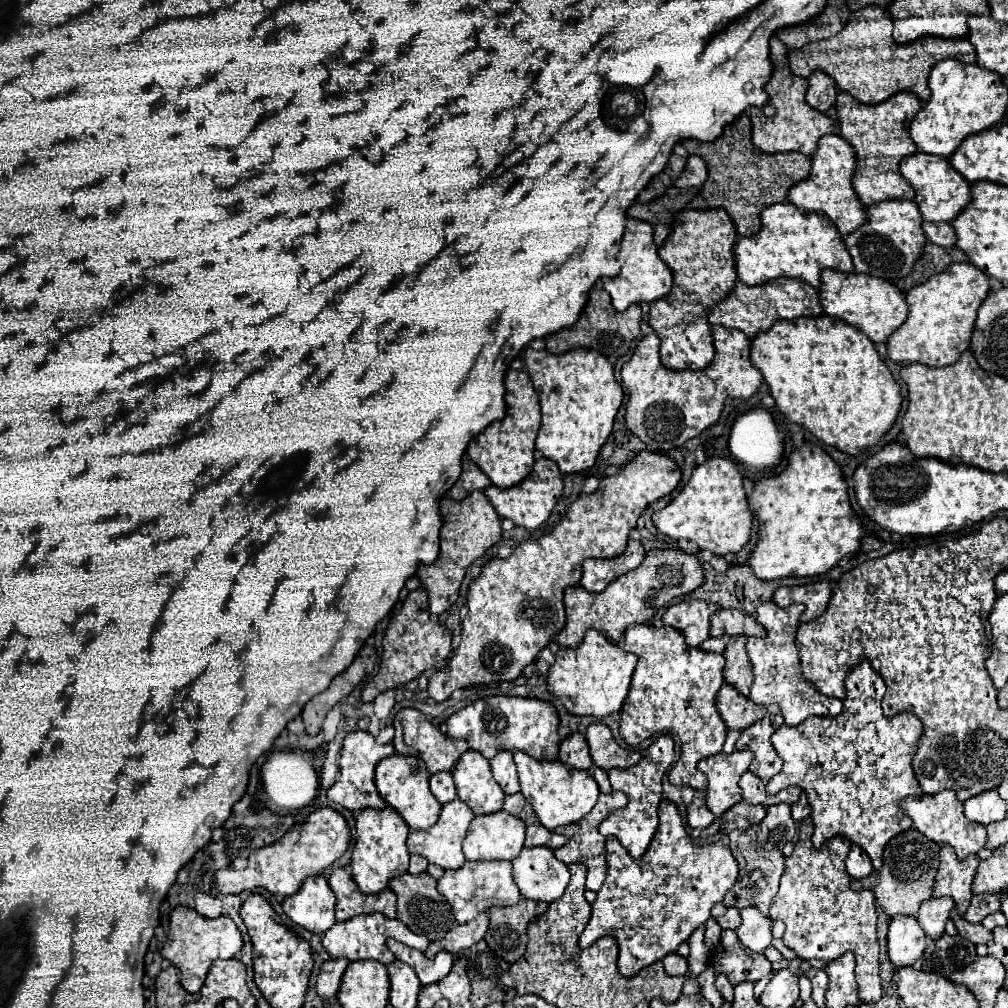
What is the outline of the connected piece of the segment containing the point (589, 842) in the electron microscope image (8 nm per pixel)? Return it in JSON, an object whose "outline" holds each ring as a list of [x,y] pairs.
{"outline":[[[610,792],[610,794],[600,794],[596,806],[578,822],[572,822],[568,826],[560,826],[556,832],[564,834],[568,838],[568,844],[564,844],[562,848],[554,850],[556,858],[562,860],[564,864],[572,864],[572,862],[582,862],[588,868],[588,878],[586,878],[586,888],[588,890],[600,890],[600,886],[606,880],[606,872],[608,872],[608,864],[606,864],[606,838],[600,834],[598,826],[602,820],[606,820],[616,808],[622,808],[628,802],[628,798],[622,792]]]}

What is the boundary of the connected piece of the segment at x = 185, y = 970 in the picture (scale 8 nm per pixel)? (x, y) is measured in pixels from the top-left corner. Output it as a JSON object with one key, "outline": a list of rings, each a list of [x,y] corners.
{"outline":[[[176,906],[170,914],[168,942],[162,946],[162,956],[180,968],[180,982],[188,992],[200,992],[212,962],[234,958],[242,950],[242,934],[228,916],[206,918],[188,906]]]}

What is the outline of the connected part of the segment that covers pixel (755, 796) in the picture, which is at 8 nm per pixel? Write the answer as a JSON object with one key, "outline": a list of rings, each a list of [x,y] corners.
{"outline":[[[750,770],[742,774],[738,784],[740,784],[742,796],[748,804],[754,804],[754,806],[756,804],[768,804],[768,794],[764,790],[764,782],[758,776],[754,776]]]}

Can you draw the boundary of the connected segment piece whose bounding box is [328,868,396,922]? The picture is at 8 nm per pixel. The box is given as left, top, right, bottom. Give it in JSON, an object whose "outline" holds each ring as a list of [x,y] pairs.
{"outline":[[[344,868],[332,870],[328,878],[330,888],[334,890],[338,902],[336,902],[336,920],[348,920],[356,914],[372,914],[380,912],[388,918],[396,916],[396,894],[386,888],[380,894],[362,894],[358,886],[352,880],[352,874]]]}

